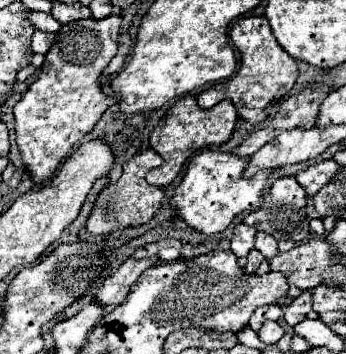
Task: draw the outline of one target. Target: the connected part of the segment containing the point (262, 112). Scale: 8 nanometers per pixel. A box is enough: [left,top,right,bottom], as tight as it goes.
[197,17,297,125]

